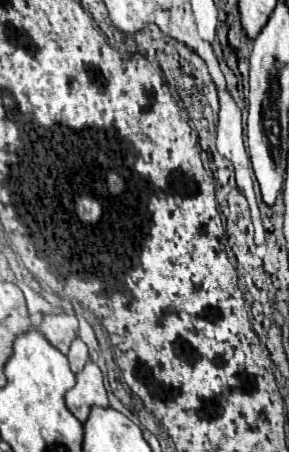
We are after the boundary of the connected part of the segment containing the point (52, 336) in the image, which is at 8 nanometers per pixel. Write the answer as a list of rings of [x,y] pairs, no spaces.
[[[65,313],[45,315],[39,323],[39,331],[51,345],[55,345],[55,349],[67,355],[71,341],[77,337],[77,319],[75,315],[65,315]]]

